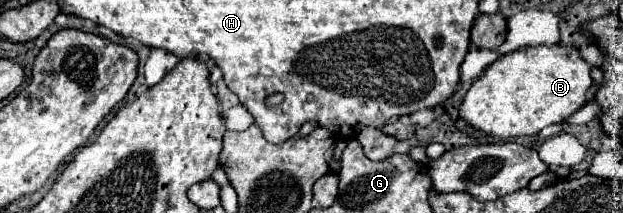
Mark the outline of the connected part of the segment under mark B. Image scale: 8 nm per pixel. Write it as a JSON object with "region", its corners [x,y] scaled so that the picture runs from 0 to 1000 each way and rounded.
{"region":[[[864,211],[864,221],[841,221],[825,249],[815,249],[796,277],[777,352],[754,408],[742,493],[738,549],[754,577],[758,596],[790,634],[790,643],[835,643],[835,634],[864,634],[873,596],[886,577],[902,577],[928,512],[937,502],[944,418],[950,408],[947,362],[950,305],[931,268],[928,221],[905,221],[905,211]]]}

